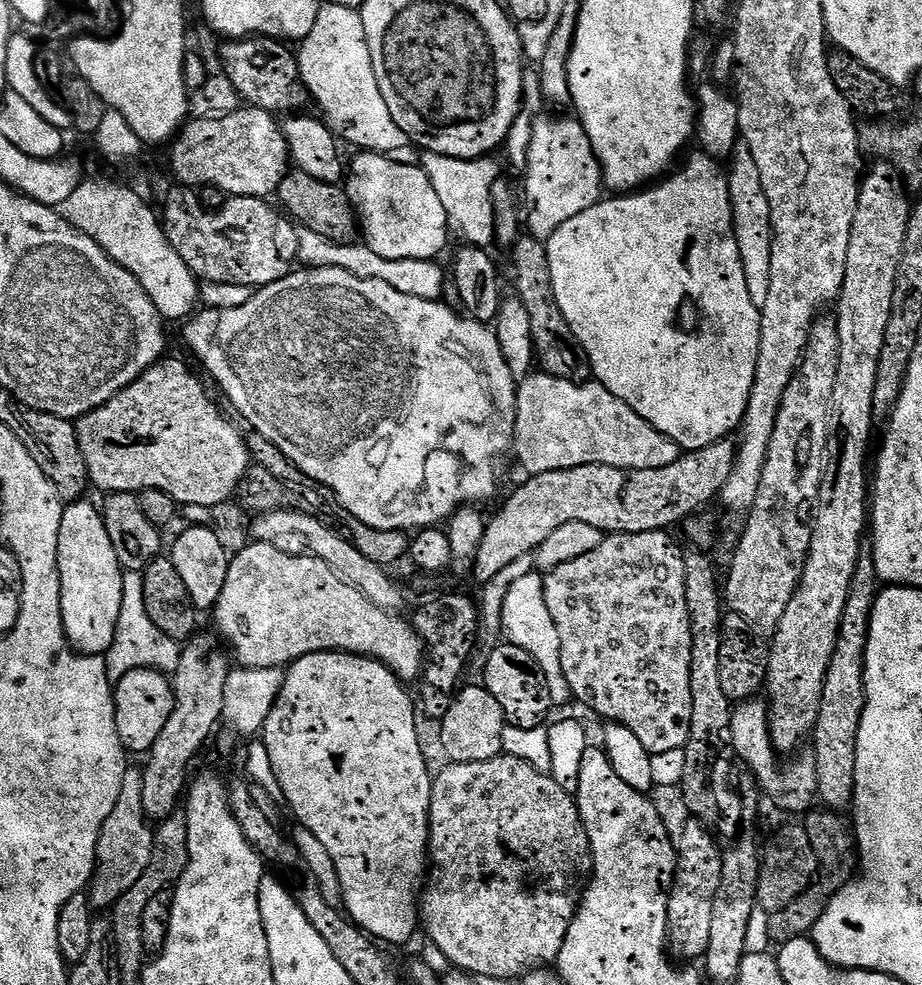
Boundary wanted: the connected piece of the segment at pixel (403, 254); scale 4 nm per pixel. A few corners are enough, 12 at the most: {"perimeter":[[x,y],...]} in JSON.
{"perimeter":[[361,151],[346,191],[378,258],[436,260],[446,209],[424,169]]}

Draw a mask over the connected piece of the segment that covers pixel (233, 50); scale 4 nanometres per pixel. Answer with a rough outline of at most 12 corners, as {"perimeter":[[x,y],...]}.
{"perimeter":[[271,36],[228,38],[219,71],[245,105],[310,104],[300,61]]}

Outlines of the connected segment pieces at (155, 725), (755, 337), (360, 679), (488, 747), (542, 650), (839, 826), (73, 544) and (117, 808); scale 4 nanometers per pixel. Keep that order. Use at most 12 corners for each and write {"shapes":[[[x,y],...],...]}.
{"shapes":[[[130,670],[114,684],[125,753],[151,753],[176,709],[171,679]],[[721,161],[562,222],[595,383],[684,452],[743,425],[761,305]],[[298,658],[262,741],[377,941],[420,924],[418,704],[381,660]],[[461,687],[439,724],[451,763],[504,752],[494,694]],[[544,576],[518,577],[500,608],[503,639],[534,654],[552,703],[573,699]],[[840,810],[807,813],[820,860],[811,886],[769,915],[776,946],[808,936],[858,872],[853,821]],[[81,498],[58,526],[68,643],[104,656],[126,572],[103,511]],[[129,767],[102,826],[86,895],[112,905],[150,866],[144,773]]]}

